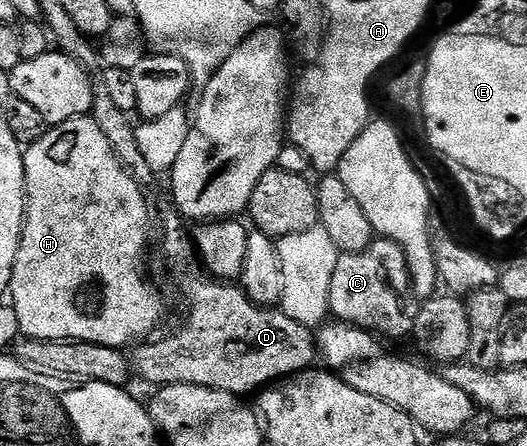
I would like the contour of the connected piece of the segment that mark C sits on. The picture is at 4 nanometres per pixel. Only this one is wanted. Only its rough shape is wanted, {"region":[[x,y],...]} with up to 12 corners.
{"region":[[396,241],[339,254],[329,314],[371,333],[409,332],[390,279],[409,278]]}

